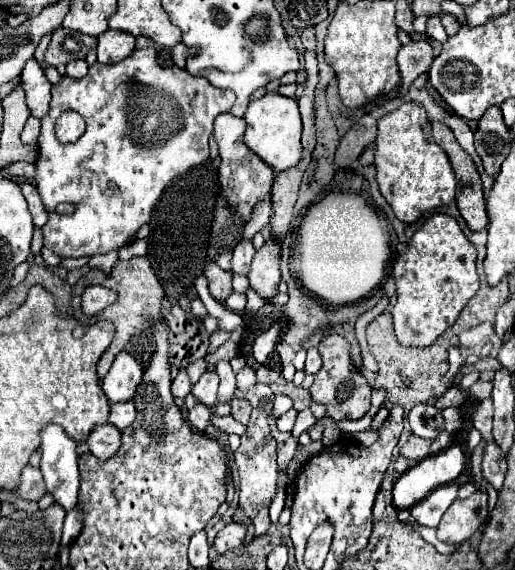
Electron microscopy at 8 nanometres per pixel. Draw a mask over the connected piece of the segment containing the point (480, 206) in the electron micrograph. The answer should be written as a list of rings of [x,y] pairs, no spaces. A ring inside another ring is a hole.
[[[437,120],[431,122],[431,126],[433,126],[435,142],[449,156],[457,176],[457,198],[455,198],[457,208],[473,232],[483,230],[487,226],[487,210],[485,210],[485,198],[481,188],[481,176],[471,156],[457,144],[453,132],[449,132],[449,128],[445,128],[445,124]]]

